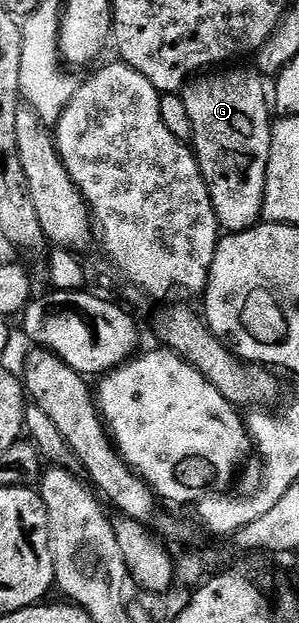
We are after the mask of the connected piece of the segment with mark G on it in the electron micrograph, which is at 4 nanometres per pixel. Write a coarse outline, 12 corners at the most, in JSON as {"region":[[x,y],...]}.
{"region":[[250,71],[185,84],[218,226],[259,222],[272,118]]}

